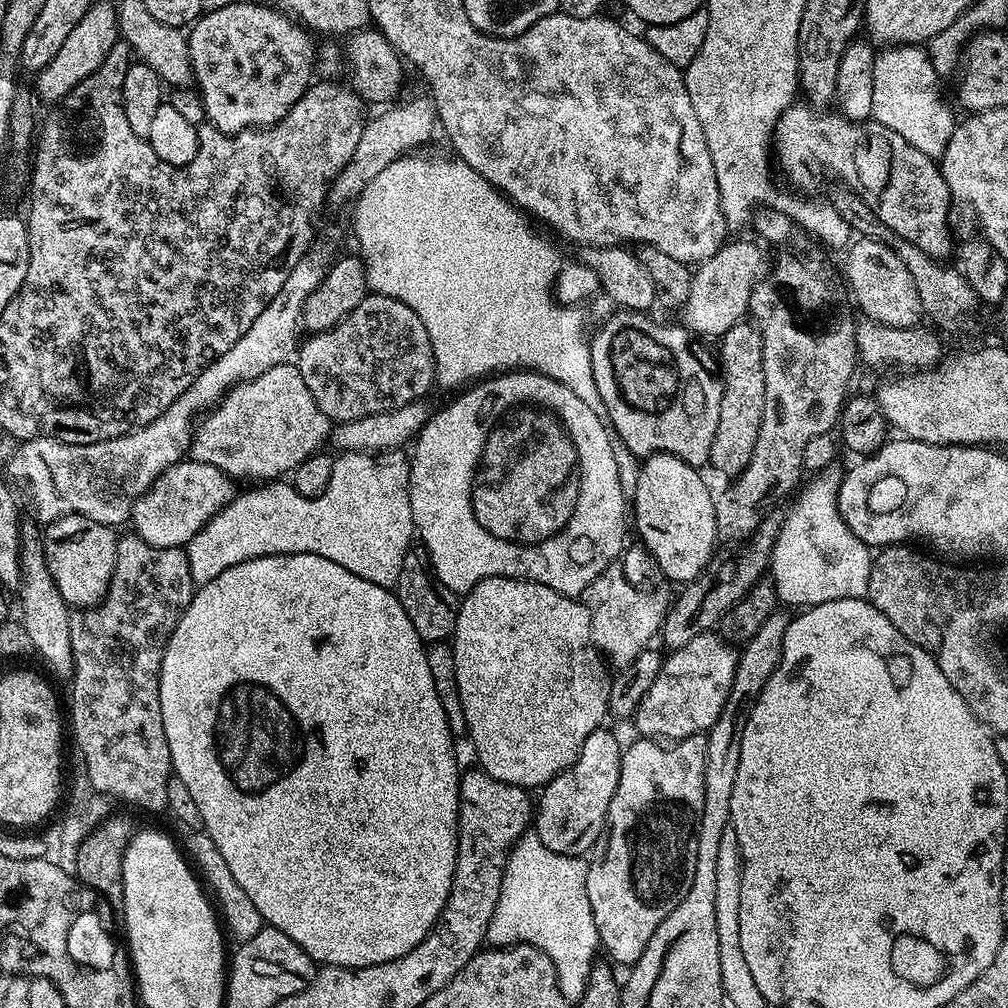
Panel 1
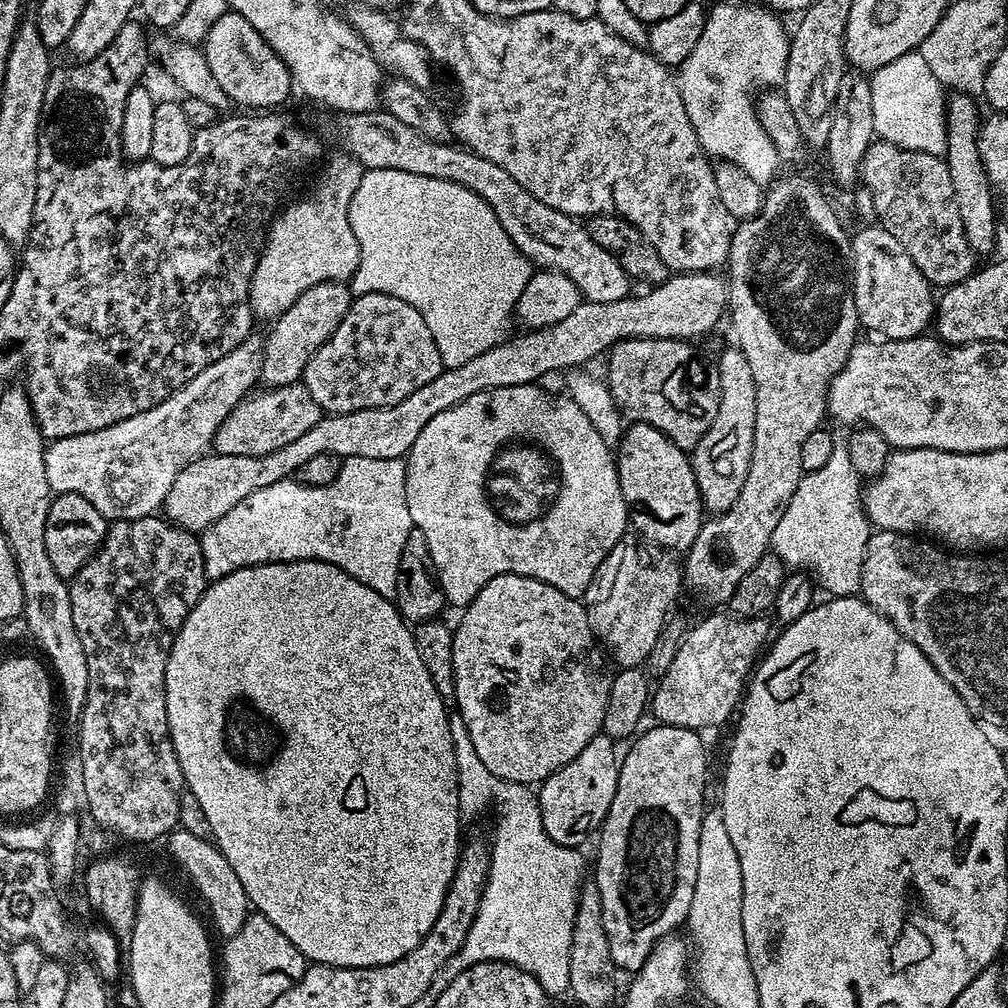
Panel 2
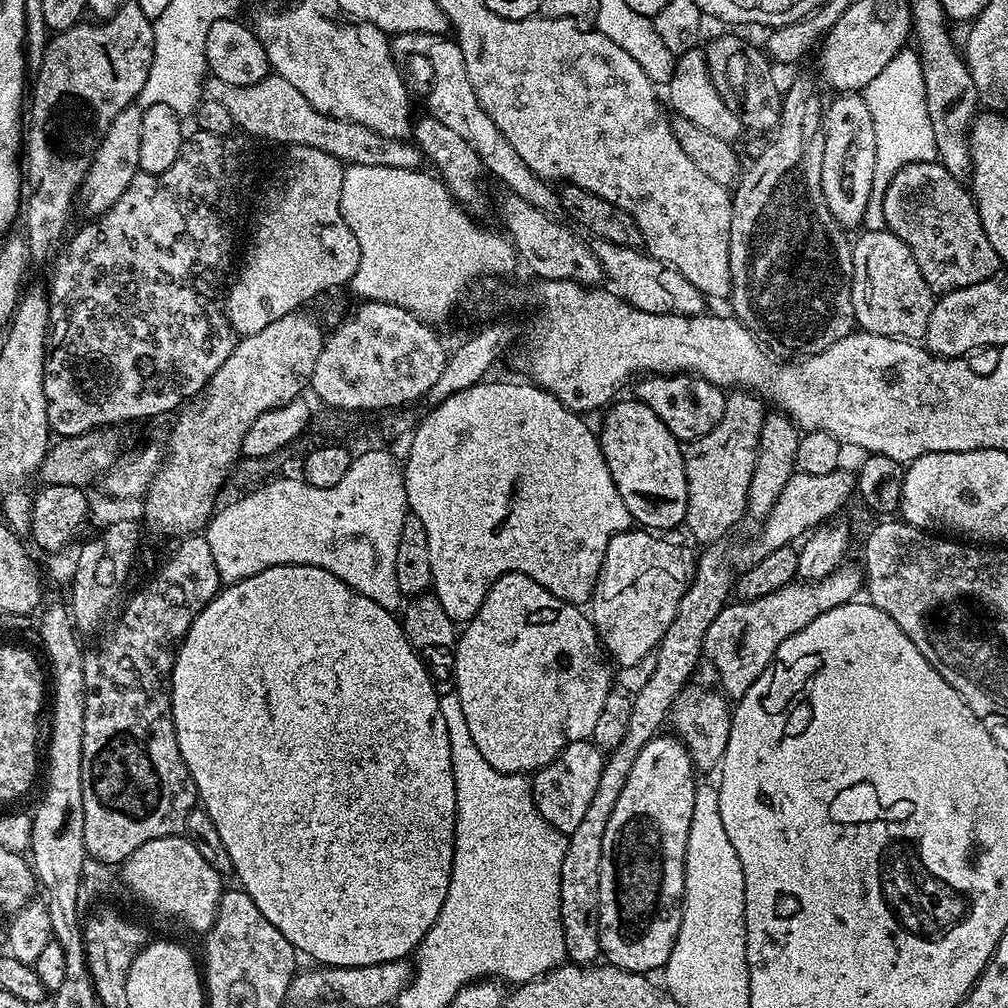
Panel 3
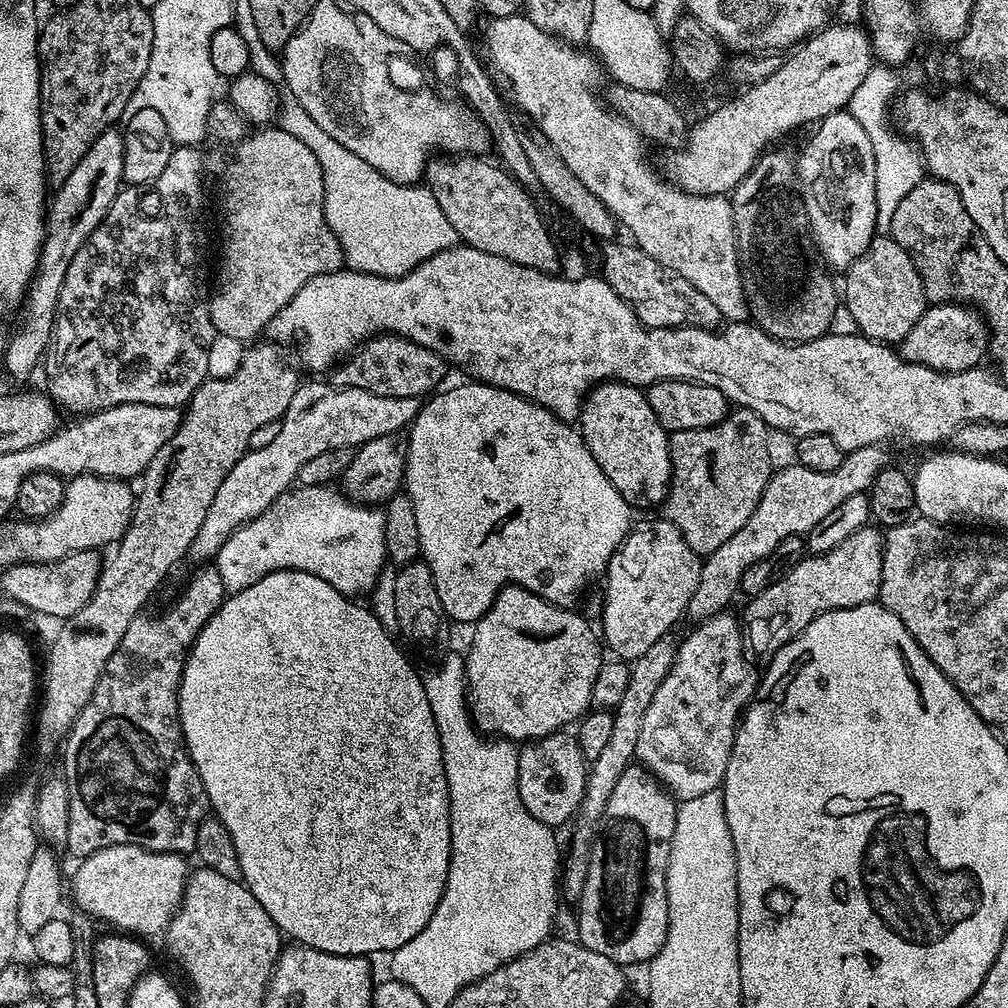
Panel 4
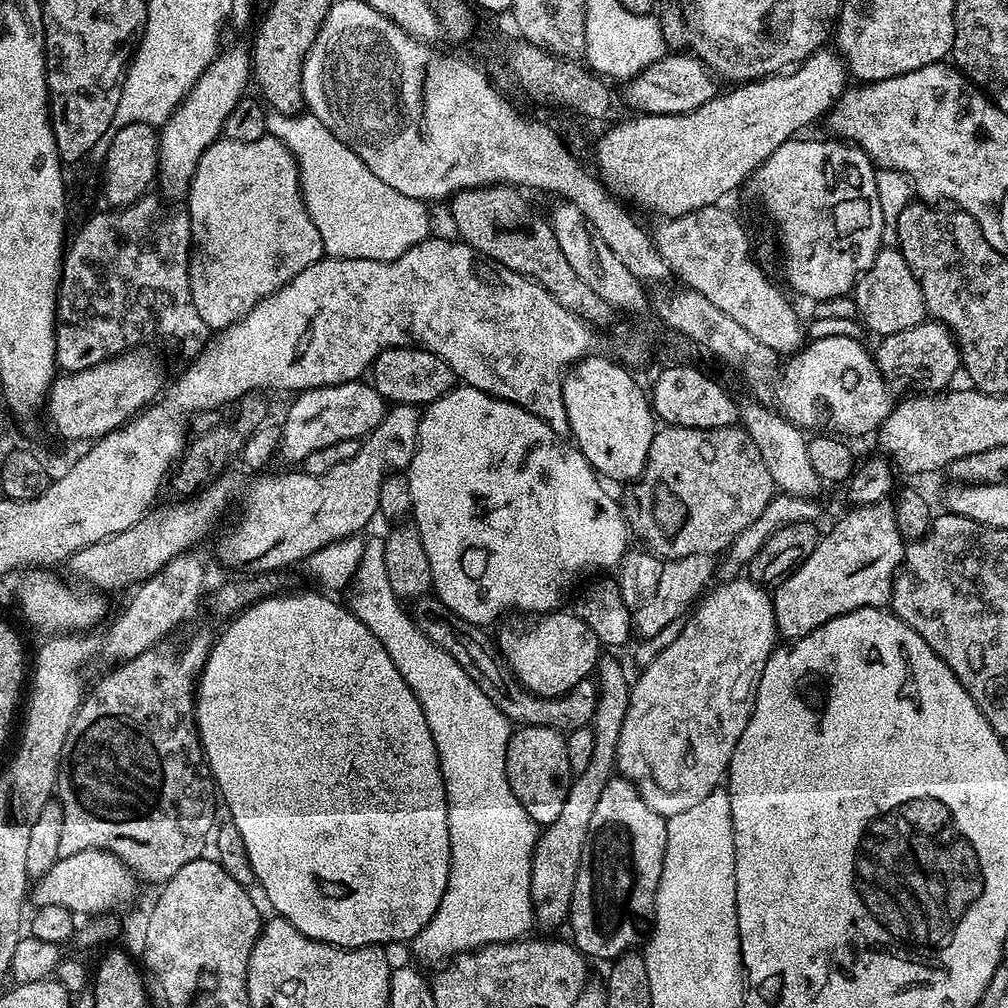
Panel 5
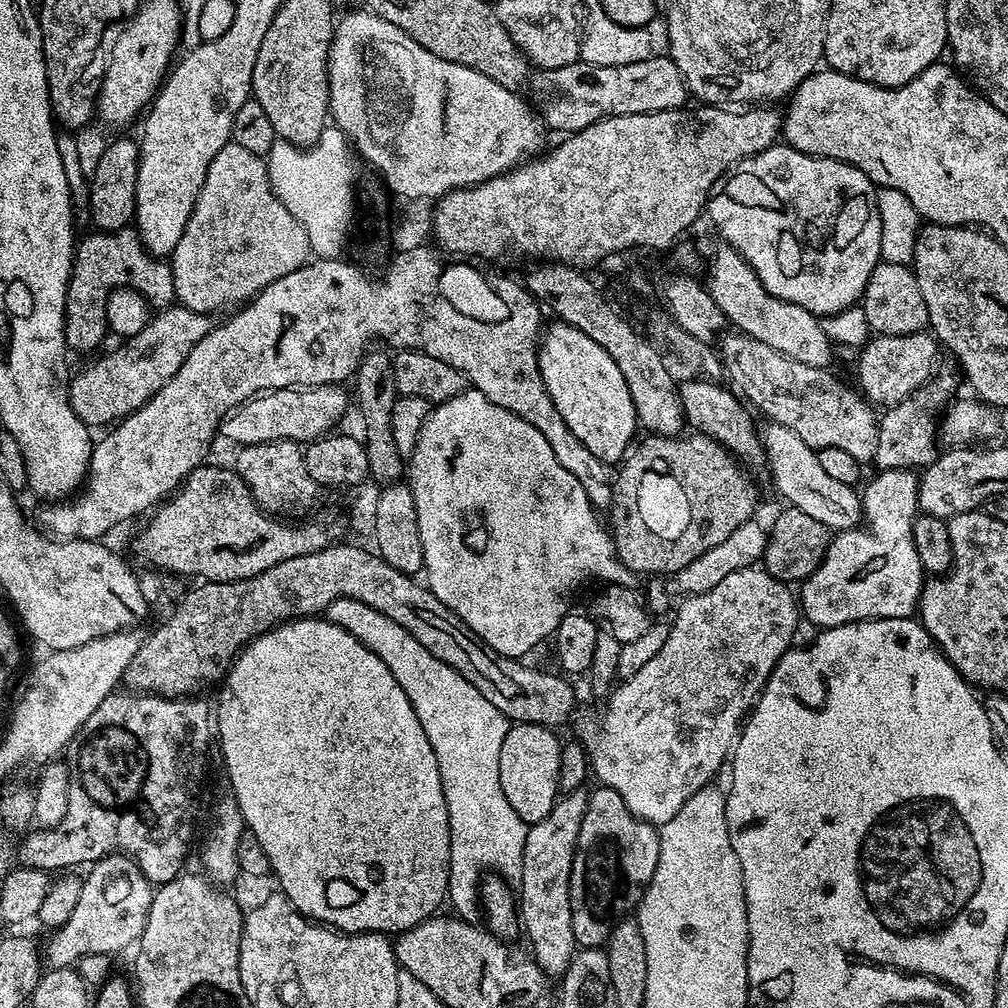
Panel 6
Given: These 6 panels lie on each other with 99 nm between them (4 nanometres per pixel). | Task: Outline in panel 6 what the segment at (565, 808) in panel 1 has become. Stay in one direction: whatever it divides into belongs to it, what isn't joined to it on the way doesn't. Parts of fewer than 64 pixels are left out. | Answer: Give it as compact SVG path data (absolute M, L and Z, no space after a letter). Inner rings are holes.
M513 723L506 734L506 742L502 742L502 754L498 754L498 778L502 782L502 794L506 794L506 802L514 806L514 814L522 818L529 826L546 818L556 804L560 787L558 786L558 762L560 761L561 741L556 740L557 733L543 724Z

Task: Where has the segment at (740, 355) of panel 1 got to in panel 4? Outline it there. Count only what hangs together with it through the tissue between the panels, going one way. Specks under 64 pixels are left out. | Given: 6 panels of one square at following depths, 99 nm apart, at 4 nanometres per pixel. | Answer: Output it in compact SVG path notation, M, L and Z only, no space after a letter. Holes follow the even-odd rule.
M736 408L729 411L722 422L718 422L709 428L695 428L694 430L680 430L669 435L668 448L672 452L672 482L668 486L668 496L662 505L663 515L672 523L673 529L682 534L682 538L692 549L701 554L709 554L718 550L720 546L728 538L738 533L738 530L746 524L746 520L750 518L755 507L758 506L759 500L762 498L763 491L766 490L768 480L774 473L774 465L772 466L772 452L768 449L768 435L770 429L762 418L758 418L758 414L754 414L748 408Z

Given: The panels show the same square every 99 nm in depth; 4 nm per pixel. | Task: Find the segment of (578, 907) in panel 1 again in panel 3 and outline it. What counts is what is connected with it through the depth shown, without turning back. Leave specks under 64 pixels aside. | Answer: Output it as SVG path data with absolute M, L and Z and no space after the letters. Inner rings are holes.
M444 694L440 697L442 718L446 718L446 734L450 738L450 762L454 774L454 790L456 791L456 841L454 842L454 858L452 859L452 877L446 894L446 902L442 902L444 911L444 932L452 932L452 992L458 994L468 984L485 978L495 978L509 985L525 984L539 976L545 976L551 968L565 963L564 935L562 934L562 918L560 917L560 871L562 858L566 854L568 836L558 831L542 814L538 814L538 806L532 797L532 785L527 775L519 772L499 772L482 758L478 746L474 746L474 738L470 738L470 729L466 726L466 718L462 715L462 702L458 702L455 694Z

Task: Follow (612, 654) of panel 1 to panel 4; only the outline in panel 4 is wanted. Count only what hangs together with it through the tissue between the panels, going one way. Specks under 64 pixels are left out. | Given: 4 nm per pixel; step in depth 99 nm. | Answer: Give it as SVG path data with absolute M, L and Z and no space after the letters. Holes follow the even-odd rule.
M659 518L660 520L640 520L637 519L631 525L630 531L620 544L620 549L615 552L608 563L608 570L604 584L604 632L602 628L602 640L605 645L608 644L613 648L615 655L625 662L637 660L642 654L646 654L646 650L650 650L650 646L654 646L654 642L658 642L658 638L669 635L673 631L672 627L679 622L680 618L685 615L690 598L693 597L695 590L698 588L700 568L702 563L701 553L698 553L684 541L682 534L673 529L672 523L667 518Z

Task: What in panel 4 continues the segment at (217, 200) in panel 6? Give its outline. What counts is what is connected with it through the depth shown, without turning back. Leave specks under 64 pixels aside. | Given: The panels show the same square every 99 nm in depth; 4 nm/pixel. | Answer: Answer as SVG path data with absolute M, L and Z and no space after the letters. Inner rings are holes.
M264 126L257 130L253 140L240 148L235 160L229 165L225 177L225 187L228 192L225 199L227 204L225 211L228 211L227 244L225 244L224 257L226 278L221 279L221 288L220 292L217 293L216 302L210 305L208 309L210 310L212 325L214 325L221 337L229 336L232 340L248 340L247 342L252 342L259 337L256 335L263 328L265 331L271 325L273 318L278 314L278 310L282 310L282 306L286 306L286 302L290 302L294 298L294 294L298 294L298 290L302 290L302 286L306 286L306 282L310 282L310 278L314 278L323 272L340 271L341 268L345 267L346 259L334 230L330 230L330 226L324 221L322 166L318 166L318 158L314 158L314 150L310 150L310 146L306 146L306 142L302 142L294 134L286 134L286 130L282 130L279 126Z

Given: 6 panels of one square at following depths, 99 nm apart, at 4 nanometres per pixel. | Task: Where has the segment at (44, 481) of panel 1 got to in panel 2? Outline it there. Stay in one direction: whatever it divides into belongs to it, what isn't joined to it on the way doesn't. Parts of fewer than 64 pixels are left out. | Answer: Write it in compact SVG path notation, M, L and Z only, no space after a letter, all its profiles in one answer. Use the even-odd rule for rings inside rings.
M249 338L230 350L218 362L206 366L202 374L194 374L190 382L186 382L170 398L158 402L150 410L142 414L134 414L122 422L114 422L114 426L106 426L102 430L94 430L77 436L67 436L61 440L53 440L45 447L46 482L50 482L53 493L78 494L98 510L110 522L113 520L133 520L143 516L159 513L164 507L166 494L170 494L170 486L174 486L174 478L182 474L182 470L199 456L205 455L213 447L216 432L224 419L240 405L249 395L250 389L257 384L260 377L260 357L262 344L259 339Z

